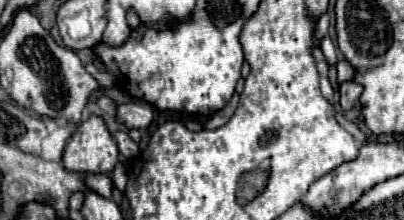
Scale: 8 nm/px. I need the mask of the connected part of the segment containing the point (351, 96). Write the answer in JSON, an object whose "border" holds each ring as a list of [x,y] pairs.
{"border":[[[345,81],[345,83],[341,83],[341,87],[339,87],[339,95],[341,95],[339,105],[341,105],[343,109],[351,109],[351,107],[357,103],[361,91],[363,91],[363,87],[361,87],[359,83],[355,83],[355,81]]]}

